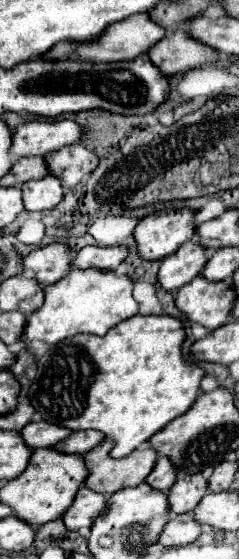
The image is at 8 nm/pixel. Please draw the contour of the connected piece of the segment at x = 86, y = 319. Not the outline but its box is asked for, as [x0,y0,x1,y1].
[20,268,138,348]

